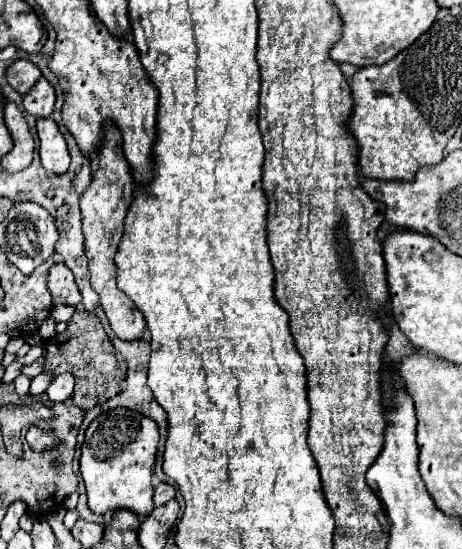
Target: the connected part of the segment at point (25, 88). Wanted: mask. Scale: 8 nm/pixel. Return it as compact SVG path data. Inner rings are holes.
M16 59L8 69L6 69L6 79L10 83L12 89L16 89L18 93L28 93L34 83L42 77L40 69L28 61L28 59Z

